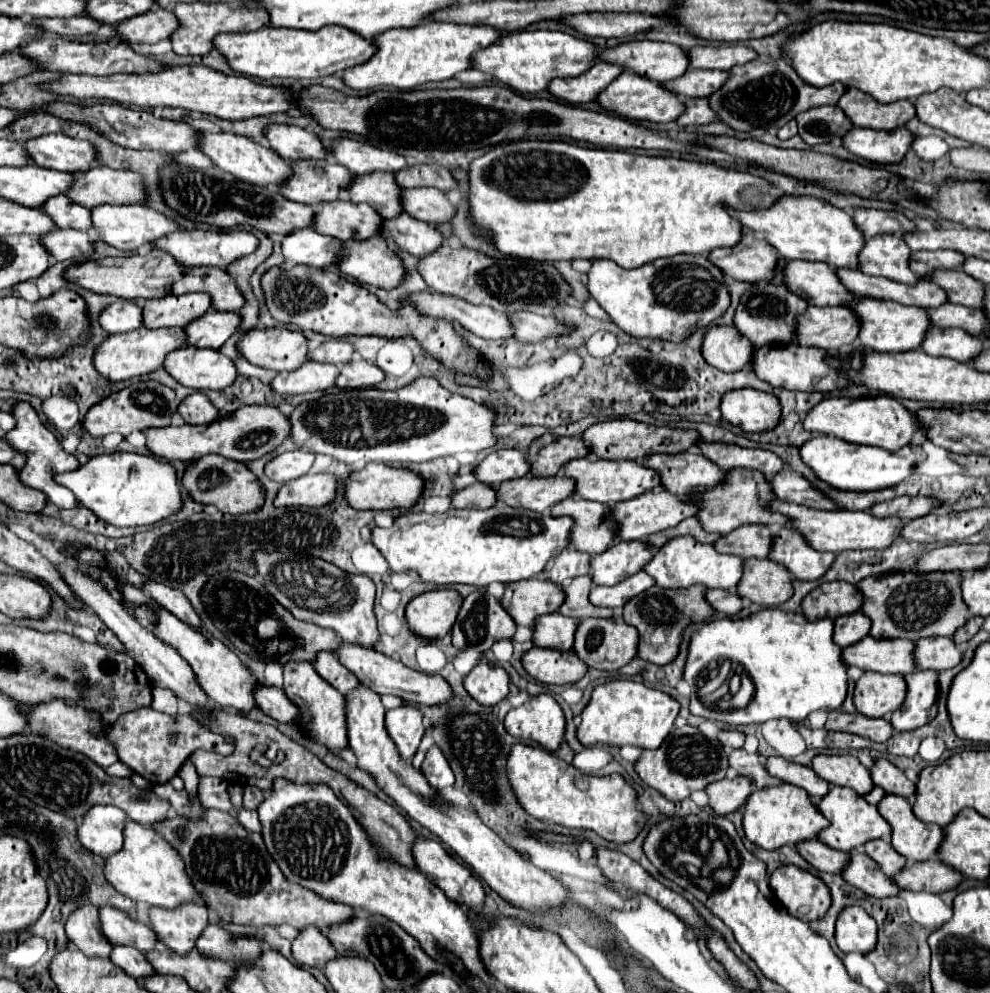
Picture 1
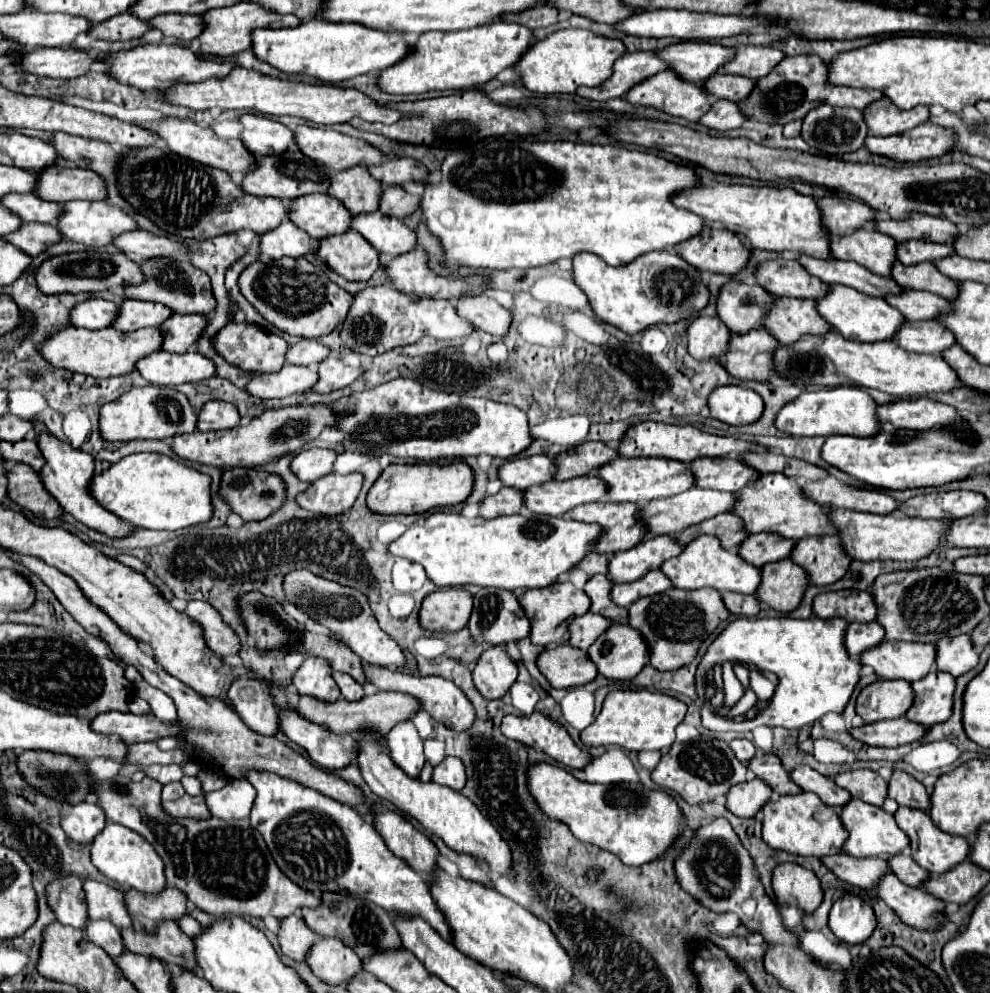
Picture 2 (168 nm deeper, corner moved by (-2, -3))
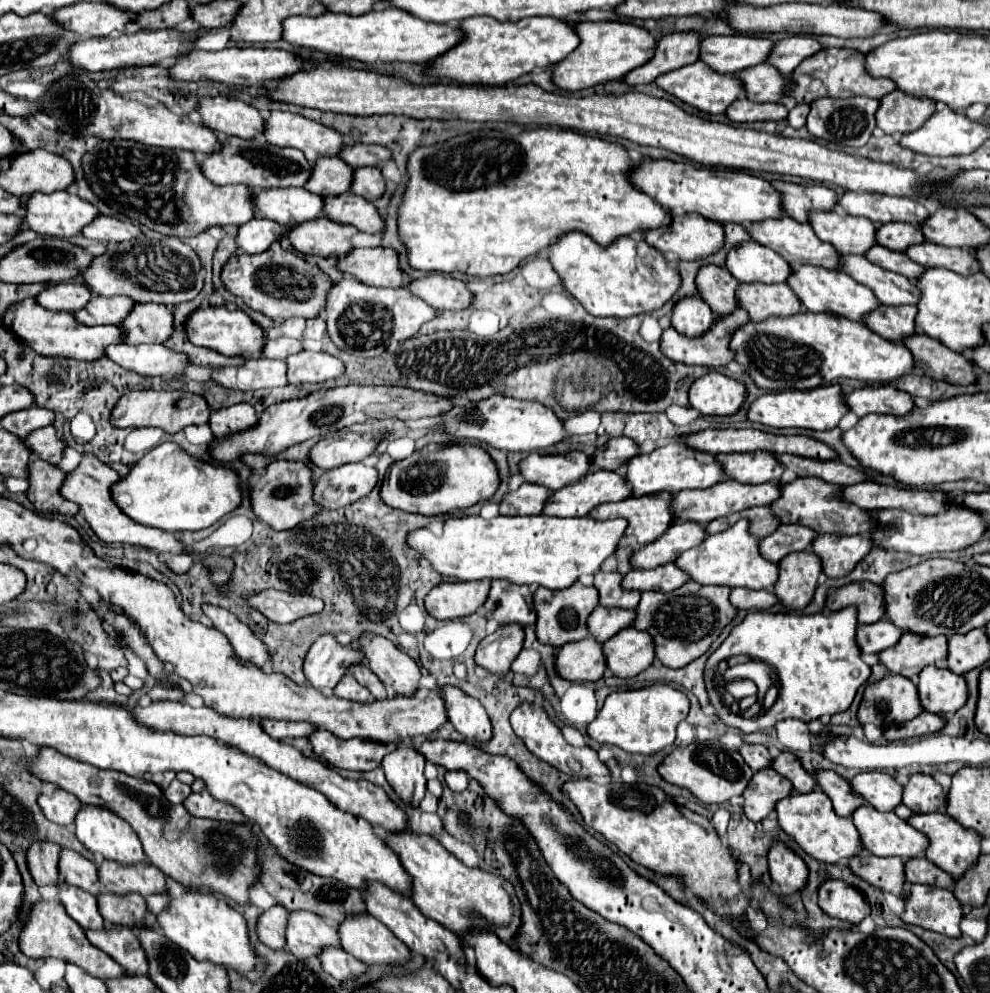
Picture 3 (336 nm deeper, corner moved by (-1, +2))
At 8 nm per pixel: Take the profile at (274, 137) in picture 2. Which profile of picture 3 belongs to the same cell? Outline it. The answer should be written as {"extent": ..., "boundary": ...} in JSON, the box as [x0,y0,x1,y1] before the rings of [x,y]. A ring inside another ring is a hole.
{"extent":[197,97,263,139],"boundary":[[[201,97],[197,103],[197,113],[201,115],[201,123],[213,131],[221,131],[225,135],[235,135],[241,139],[253,139],[257,133],[263,133],[263,117],[259,111],[237,97]]]}

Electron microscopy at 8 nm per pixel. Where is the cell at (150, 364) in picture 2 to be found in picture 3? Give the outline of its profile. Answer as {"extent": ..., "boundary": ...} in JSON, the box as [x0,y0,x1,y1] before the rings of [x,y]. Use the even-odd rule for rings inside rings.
{"extent":[107,345,189,375],"boundary":[[[107,345],[107,357],[121,365],[123,369],[141,373],[141,375],[181,375],[189,359],[181,353],[175,353],[163,345]]]}

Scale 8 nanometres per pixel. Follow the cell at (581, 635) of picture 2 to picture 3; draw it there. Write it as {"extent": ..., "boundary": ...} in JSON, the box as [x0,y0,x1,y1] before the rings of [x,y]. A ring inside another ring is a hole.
{"extent":[587,605,635,643],"boundary":[[[601,605],[591,613],[591,617],[587,621],[591,635],[599,643],[611,639],[613,635],[617,635],[625,627],[631,627],[633,623],[635,623],[635,611],[631,611],[631,609],[607,609]]]}

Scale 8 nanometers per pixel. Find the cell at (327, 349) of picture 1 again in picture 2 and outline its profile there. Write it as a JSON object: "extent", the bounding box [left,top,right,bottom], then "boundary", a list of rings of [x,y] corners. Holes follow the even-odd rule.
{"extent":[286,338,330,366],"boundary":[[[302,338],[296,346],[288,350],[286,362],[298,364],[298,366],[314,366],[314,364],[320,364],[328,356],[330,356],[330,348],[326,348],[318,340]]]}

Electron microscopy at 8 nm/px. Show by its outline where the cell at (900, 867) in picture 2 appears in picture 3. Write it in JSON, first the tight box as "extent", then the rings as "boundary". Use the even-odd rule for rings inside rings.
{"extent":[905,857,955,889],"boundary":[[[925,857],[907,861],[905,875],[907,875],[907,883],[923,883],[923,885],[933,885],[941,889],[953,889],[953,883],[955,883],[955,877],[951,877],[949,873],[945,873]]]}

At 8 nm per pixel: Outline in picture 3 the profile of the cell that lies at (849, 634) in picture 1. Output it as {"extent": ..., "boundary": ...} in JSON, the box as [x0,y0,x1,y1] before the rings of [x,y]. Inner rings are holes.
{"extent":[857,617,903,653],"boundary":[[[883,617],[881,621],[871,625],[859,625],[857,643],[863,653],[879,653],[895,645],[903,633],[903,629],[899,629],[897,625],[887,621],[887,617]]]}

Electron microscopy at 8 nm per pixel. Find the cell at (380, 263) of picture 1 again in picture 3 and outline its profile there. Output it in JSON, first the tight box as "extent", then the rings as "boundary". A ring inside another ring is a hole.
{"extent":[279,217,357,255],"boundary":[[[319,217],[315,221],[305,221],[303,225],[291,227],[279,241],[289,241],[289,245],[299,253],[313,255],[345,255],[351,251],[351,237],[357,233],[351,225],[335,223],[327,217]]]}

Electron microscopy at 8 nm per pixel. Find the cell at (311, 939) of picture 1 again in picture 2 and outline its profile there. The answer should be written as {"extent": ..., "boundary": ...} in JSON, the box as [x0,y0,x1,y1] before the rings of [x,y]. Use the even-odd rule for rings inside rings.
{"extent":[278,914,316,962],"boundary":[[[292,914],[282,920],[278,940],[282,952],[288,958],[304,962],[308,958],[308,946],[312,946],[316,934],[308,926],[304,926],[304,918],[300,918],[300,914]]]}

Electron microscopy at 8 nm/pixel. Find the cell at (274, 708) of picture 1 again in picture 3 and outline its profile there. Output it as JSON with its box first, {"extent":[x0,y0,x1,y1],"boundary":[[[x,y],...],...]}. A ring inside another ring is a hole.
{"extent":[311,731,397,771],"boundary":[[[315,731],[311,735],[315,755],[337,769],[373,771],[381,765],[383,757],[391,753],[397,743],[379,743],[365,739],[339,739],[331,731]]]}

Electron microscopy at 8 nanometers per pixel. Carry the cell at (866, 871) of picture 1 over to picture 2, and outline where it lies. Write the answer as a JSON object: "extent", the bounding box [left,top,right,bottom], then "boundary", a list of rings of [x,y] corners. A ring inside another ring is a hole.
{"extent":[874,874,944,930],"boundary":[[[884,874],[884,878],[874,886],[874,892],[900,916],[904,924],[922,930],[934,930],[934,926],[938,926],[934,914],[944,910],[944,902],[926,890],[906,886],[894,874]]]}

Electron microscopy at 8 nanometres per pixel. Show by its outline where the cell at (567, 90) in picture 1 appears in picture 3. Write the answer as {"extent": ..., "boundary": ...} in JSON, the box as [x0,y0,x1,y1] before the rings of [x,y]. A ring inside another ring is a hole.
{"extent":[623,31,703,85],"boundary":[[[681,31],[681,33],[665,35],[659,41],[653,59],[643,67],[637,67],[631,73],[627,73],[623,79],[627,81],[627,85],[651,83],[663,73],[691,65],[699,59],[701,41],[703,41],[703,35],[697,31]]]}

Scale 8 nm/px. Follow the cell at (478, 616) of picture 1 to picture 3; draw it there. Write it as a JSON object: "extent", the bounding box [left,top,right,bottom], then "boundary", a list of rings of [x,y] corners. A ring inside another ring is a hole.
{"extent":[481,581,537,625],"boundary":[[[493,581],[491,593],[481,607],[481,613],[501,625],[535,625],[537,617],[533,607],[533,591],[527,585],[511,585],[511,581]]]}

